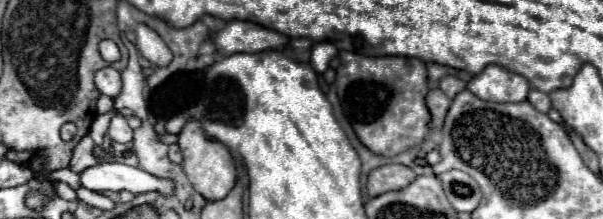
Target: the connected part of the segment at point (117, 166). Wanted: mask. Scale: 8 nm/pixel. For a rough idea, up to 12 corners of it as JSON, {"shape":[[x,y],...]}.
{"shape":[[99,163],[81,173],[91,191],[157,191],[175,181],[123,163]]}

